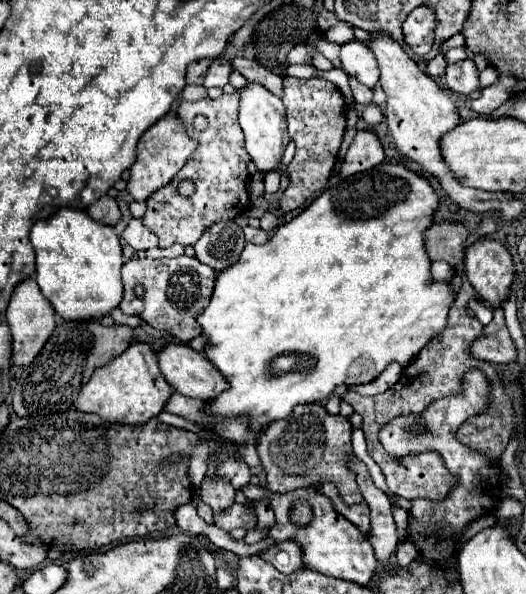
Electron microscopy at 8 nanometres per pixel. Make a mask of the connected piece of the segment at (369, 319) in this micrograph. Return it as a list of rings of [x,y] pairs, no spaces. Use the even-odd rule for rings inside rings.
[[[382,162],[372,170],[354,174],[354,176],[342,180],[338,186],[324,190],[304,212],[300,212],[288,224],[280,226],[264,246],[246,244],[240,260],[234,266],[230,266],[218,274],[212,300],[204,308],[204,312],[198,316],[198,324],[202,326],[202,332],[210,338],[204,354],[230,382],[230,390],[222,392],[216,400],[212,400],[208,404],[208,410],[214,416],[222,416],[222,418],[246,414],[250,418],[250,428],[254,432],[260,432],[270,422],[286,418],[296,404],[326,400],[332,394],[332,390],[340,384],[368,384],[368,382],[376,380],[382,374],[382,370],[392,362],[398,362],[402,368],[406,364],[410,364],[428,342],[432,342],[440,336],[440,332],[446,326],[448,310],[452,308],[452,302],[456,300],[456,294],[454,294],[452,286],[448,286],[448,282],[432,280],[432,276],[430,276],[430,264],[432,262],[430,262],[430,258],[426,254],[426,246],[424,246],[424,230],[434,222],[434,212],[438,210],[438,206],[440,206],[438,194],[424,176],[408,170],[402,164],[384,164]],[[280,354],[302,354],[302,358],[304,358],[302,360],[302,372],[292,370],[292,372],[274,374],[270,370],[272,360]]]

